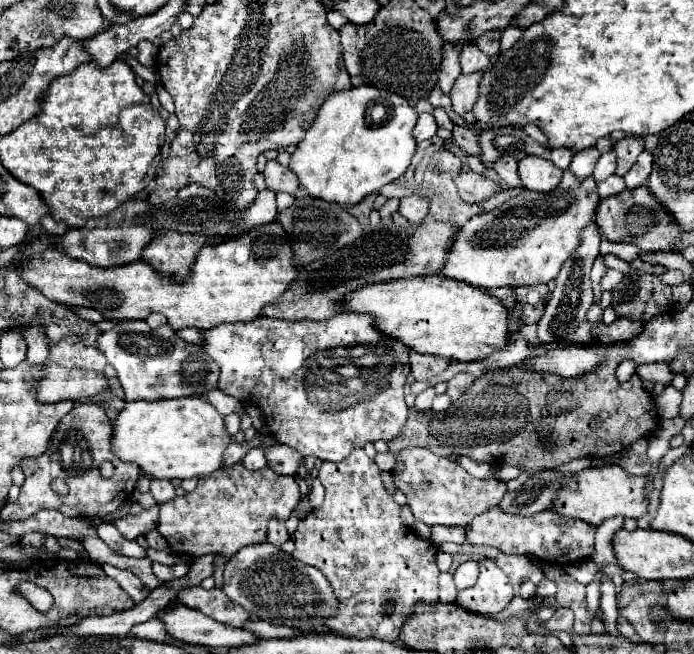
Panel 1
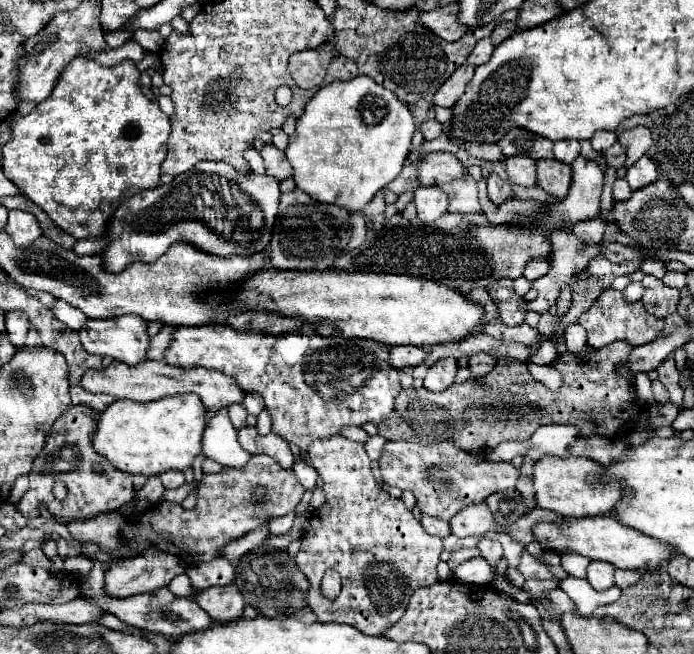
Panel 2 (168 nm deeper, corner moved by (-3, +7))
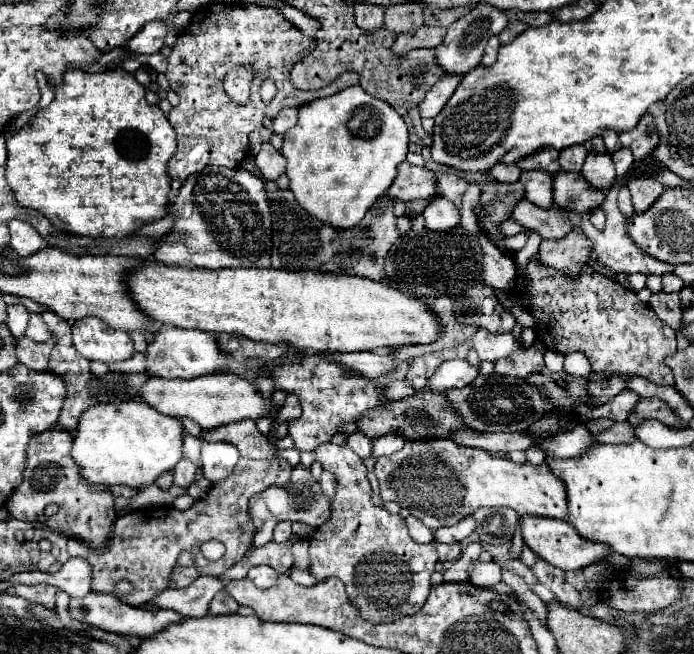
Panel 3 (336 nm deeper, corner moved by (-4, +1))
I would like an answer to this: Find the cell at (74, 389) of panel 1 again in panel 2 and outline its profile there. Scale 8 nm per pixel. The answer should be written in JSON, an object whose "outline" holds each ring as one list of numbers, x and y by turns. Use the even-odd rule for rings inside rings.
{"outline":[[115,361,115,365,109,365,103,369,89,369,81,377,81,387,89,393,109,393,117,399,135,399,135,401,153,401,175,393,197,393,211,415,221,407,229,407,231,403,241,403,245,397,245,393,237,387,235,379,225,377,219,371,211,371,203,367,181,369,181,367,167,365,165,361,141,361,135,367]]}

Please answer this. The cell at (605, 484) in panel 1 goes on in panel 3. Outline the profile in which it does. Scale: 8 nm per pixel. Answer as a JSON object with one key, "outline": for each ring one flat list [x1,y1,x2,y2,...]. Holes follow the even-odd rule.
{"outline":[[436,439,436,441,408,441,398,453,388,457,380,457,374,465,374,473,380,485,380,499,382,501,396,501,402,509,408,509,410,515,420,519,430,529,440,529,444,525,456,525,456,521,468,517,480,507,510,507,518,515,538,515,538,517,552,517,564,519,568,515,566,503,566,487,556,477,546,463,534,467,530,463,514,463,506,457,490,455,482,449,466,449,456,445,450,439]]}

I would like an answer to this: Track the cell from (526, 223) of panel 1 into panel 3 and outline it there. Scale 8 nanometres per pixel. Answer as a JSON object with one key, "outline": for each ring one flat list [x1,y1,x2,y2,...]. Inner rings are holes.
{"outline":[[590,153,582,167,582,175,596,189,604,189,604,185,608,187,616,179,612,157,608,153]]}

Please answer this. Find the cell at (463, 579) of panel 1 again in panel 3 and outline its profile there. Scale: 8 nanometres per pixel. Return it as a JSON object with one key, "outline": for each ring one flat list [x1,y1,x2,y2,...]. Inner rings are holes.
{"outline":[[496,561,476,563,474,571,470,573,470,583,476,587,494,587,496,583,500,583,500,579,502,579,502,571]]}

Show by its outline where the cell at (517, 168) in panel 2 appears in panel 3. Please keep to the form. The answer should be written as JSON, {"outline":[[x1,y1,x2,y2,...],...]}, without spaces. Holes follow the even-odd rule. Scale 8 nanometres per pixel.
{"outline":[[524,171,520,181,526,187,526,199,534,203,540,209,552,209,554,207,554,195,552,195,552,181,554,175,548,171]]}

